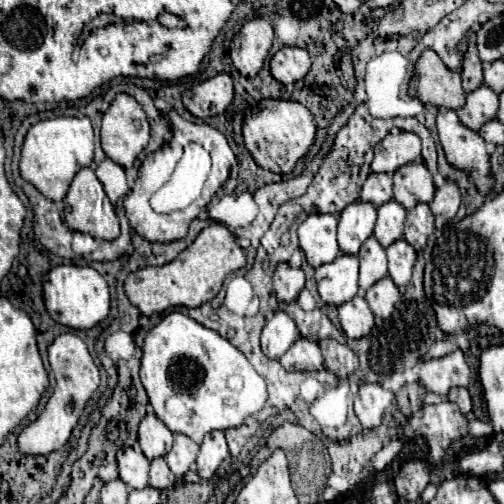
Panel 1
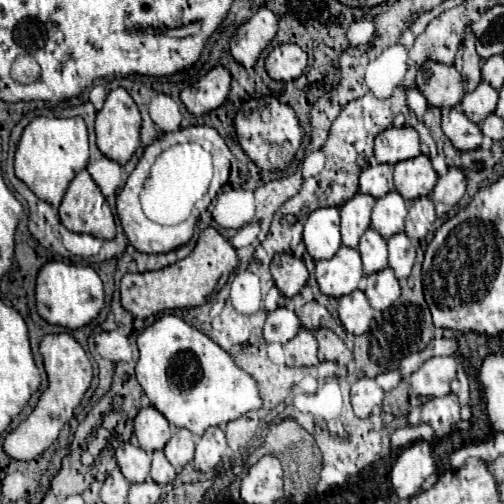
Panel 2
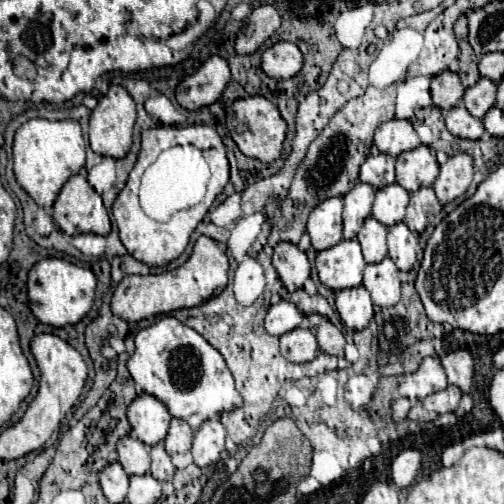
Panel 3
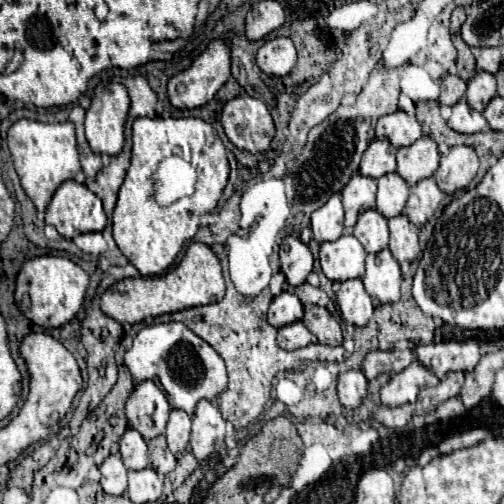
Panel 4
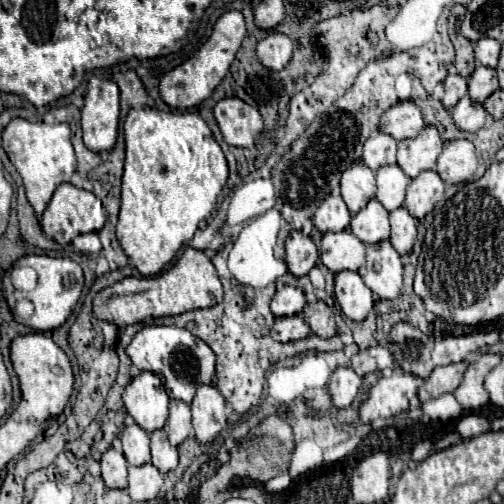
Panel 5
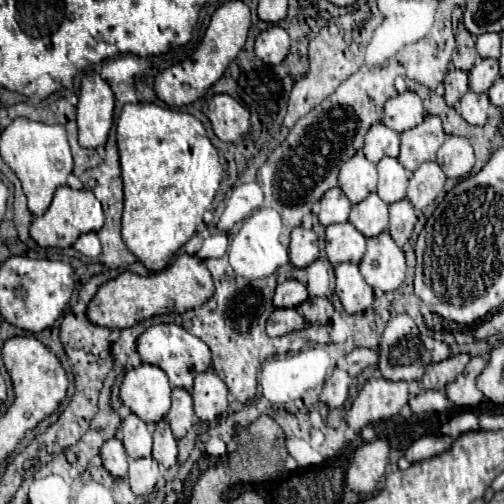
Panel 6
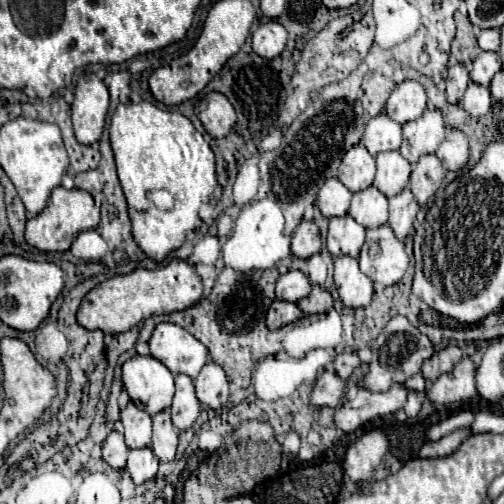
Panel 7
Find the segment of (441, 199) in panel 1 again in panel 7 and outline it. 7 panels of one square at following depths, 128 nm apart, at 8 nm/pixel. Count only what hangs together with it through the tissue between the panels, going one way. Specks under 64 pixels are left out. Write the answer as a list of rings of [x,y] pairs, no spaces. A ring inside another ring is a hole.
[[[446,128],[446,138],[436,150],[446,170],[462,170],[468,162],[468,136],[456,128]]]

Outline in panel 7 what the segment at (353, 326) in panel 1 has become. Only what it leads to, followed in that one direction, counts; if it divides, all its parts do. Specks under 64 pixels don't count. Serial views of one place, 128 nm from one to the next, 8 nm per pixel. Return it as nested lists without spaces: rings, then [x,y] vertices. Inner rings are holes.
[[[352,256],[334,258],[334,284],[340,300],[348,308],[368,306],[374,294],[372,280],[358,268],[358,260]]]

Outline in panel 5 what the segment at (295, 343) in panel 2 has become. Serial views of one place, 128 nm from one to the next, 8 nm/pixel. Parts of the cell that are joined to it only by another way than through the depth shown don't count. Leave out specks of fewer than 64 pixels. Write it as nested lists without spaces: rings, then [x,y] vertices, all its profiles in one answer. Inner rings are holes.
[[[296,314],[296,316],[280,316],[274,320],[274,326],[270,330],[270,336],[278,342],[290,342],[290,340],[300,340],[312,334],[308,324]]]

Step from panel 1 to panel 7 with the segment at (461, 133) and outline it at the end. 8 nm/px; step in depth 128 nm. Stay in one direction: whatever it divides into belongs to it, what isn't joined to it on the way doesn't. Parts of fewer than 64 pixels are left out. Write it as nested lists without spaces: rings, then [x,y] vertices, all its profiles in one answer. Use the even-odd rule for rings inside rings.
[[[470,82],[462,98],[462,106],[472,116],[484,116],[490,110],[490,88]]]

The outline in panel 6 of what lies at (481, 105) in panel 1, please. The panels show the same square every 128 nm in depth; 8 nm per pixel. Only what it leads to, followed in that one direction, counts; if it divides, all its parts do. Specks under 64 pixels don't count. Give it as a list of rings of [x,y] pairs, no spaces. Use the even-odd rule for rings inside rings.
[[[478,58],[474,68],[468,72],[468,76],[470,76],[470,90],[474,90],[474,92],[488,92],[488,88],[500,76],[498,60]]]

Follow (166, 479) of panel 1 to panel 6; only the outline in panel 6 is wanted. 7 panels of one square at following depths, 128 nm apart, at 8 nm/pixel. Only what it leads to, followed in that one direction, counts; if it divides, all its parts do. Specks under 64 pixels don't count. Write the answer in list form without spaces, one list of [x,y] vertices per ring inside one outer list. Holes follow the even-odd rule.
[[[160,420],[154,424],[154,448],[152,448],[152,458],[164,466],[170,468],[176,464],[178,448],[176,448],[176,438],[168,426],[166,420]]]

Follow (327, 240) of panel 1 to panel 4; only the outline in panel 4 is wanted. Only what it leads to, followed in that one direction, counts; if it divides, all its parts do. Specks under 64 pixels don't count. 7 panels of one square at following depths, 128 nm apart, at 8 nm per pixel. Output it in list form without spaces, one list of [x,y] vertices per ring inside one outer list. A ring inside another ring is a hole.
[[[332,194],[328,202],[312,214],[312,234],[316,242],[336,240],[342,236],[344,228],[344,208],[340,202],[340,194]]]

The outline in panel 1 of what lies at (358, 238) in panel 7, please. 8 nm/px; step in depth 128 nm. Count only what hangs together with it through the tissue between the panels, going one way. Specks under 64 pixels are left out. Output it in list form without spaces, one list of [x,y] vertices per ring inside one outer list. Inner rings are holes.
[[[340,254],[334,262],[316,268],[318,294],[322,302],[340,306],[358,294],[358,260],[354,254]]]

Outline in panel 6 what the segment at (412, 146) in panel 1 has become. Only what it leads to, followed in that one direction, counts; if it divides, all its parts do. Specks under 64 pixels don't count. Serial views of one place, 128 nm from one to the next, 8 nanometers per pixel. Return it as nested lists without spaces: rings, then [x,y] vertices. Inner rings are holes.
[[[406,90],[406,92],[390,98],[384,104],[382,122],[396,132],[404,132],[404,130],[418,126],[424,120],[424,116],[426,116],[426,110],[424,110],[420,96],[412,90]]]

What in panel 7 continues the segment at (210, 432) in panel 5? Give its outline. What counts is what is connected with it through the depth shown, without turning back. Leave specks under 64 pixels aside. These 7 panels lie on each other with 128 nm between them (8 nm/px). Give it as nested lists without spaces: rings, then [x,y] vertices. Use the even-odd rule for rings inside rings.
[[[212,360],[206,362],[194,384],[196,384],[196,396],[202,402],[202,406],[220,408],[228,402],[230,382],[224,368],[220,368],[220,364]]]

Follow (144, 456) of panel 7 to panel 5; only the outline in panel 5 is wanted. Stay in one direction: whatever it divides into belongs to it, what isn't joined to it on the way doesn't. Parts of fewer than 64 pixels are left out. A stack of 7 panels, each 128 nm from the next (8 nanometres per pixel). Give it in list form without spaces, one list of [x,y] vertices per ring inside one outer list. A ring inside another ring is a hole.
[[[150,462],[128,468],[128,492],[132,500],[156,498],[162,482],[162,474]]]

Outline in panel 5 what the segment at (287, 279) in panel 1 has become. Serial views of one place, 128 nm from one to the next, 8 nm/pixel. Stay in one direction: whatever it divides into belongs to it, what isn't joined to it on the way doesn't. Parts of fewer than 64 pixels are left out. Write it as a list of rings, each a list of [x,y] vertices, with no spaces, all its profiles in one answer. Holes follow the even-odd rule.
[[[292,230],[286,238],[286,264],[294,276],[306,276],[318,260],[318,248],[310,236]]]

